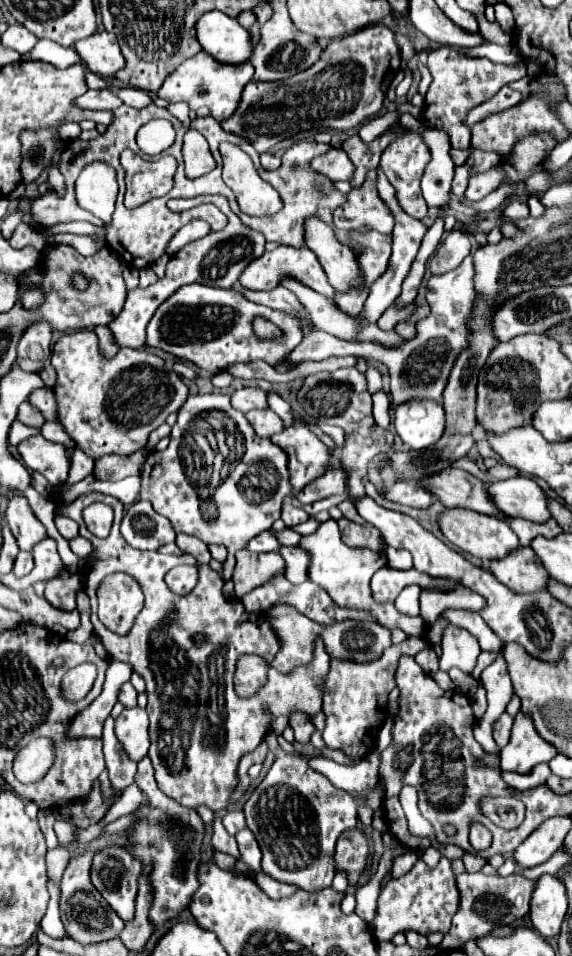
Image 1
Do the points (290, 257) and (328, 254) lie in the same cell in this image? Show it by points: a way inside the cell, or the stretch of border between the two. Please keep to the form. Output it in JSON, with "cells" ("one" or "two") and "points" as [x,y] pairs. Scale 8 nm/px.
{"cells":"two","points":[[308,249],[311,249],[318,256],[328,281],[338,291]]}

